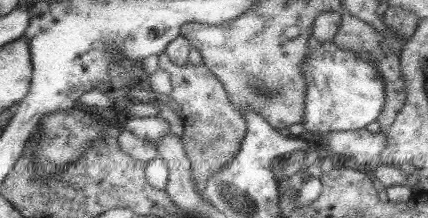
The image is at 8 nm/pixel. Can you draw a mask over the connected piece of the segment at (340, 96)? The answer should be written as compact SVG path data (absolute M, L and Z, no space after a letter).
M326 40L308 51L300 73L306 85L301 120L306 132L323 135L363 129L381 113L385 100L384 86L374 64L352 50L338 48L332 40Z

